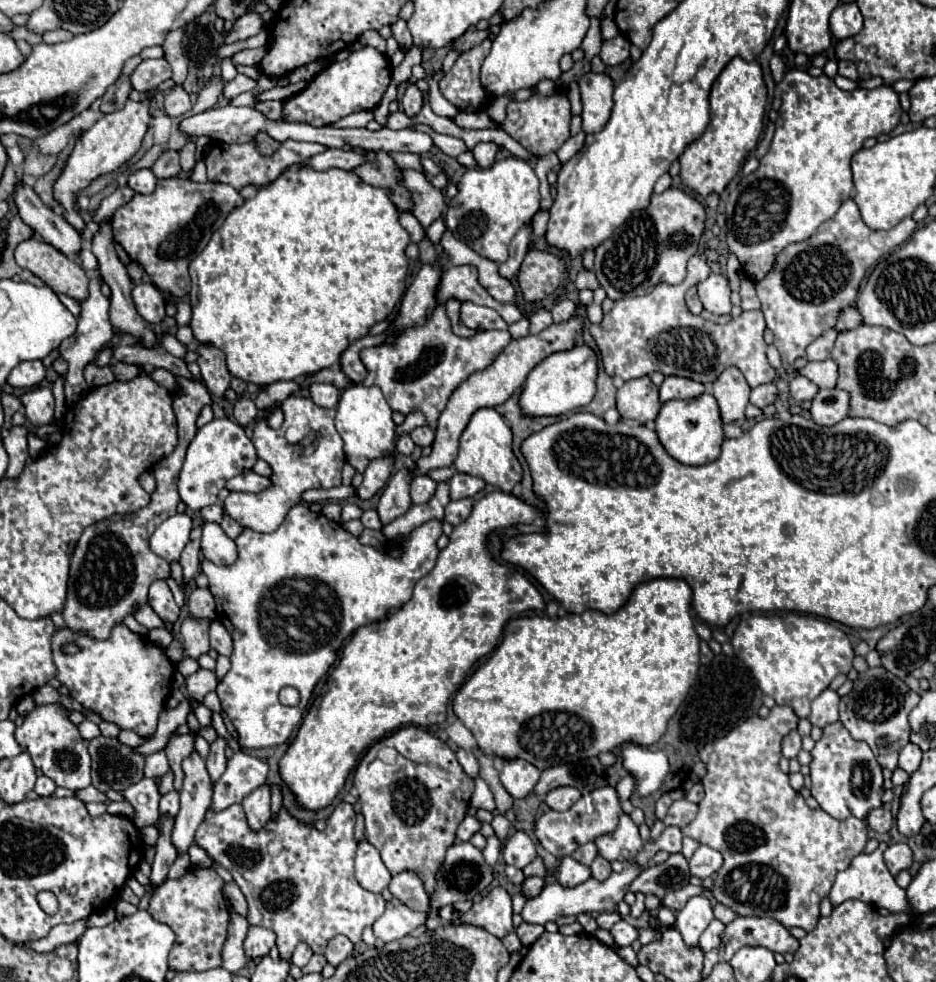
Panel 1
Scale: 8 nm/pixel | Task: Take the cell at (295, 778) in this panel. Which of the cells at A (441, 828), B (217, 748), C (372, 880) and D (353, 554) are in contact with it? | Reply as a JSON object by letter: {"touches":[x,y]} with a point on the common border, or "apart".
{"A":{"touches":[407,725]},"B":"apart","C":"apart","D":{"touches":[380,620]}}

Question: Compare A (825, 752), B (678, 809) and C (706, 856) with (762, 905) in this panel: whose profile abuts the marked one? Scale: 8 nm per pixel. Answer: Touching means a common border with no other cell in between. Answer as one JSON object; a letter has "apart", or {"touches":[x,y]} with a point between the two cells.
{"A":{"touches":[839,818]},"B":{"touches":[693,818]},"C":{"touches":[718,852]}}

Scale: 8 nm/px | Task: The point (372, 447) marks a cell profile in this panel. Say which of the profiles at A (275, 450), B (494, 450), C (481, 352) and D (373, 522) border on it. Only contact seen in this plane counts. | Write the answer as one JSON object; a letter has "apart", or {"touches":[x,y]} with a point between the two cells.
{"A":{"touches":[339,434]},"B":"apart","C":{"touches":[382,394]},"D":"apart"}

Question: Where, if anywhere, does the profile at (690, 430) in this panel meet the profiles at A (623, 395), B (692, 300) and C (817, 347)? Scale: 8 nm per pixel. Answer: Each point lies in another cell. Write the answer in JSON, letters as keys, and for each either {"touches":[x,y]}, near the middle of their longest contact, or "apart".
{"A":{"touches":[657,414]},"B":"apart","C":"apart"}

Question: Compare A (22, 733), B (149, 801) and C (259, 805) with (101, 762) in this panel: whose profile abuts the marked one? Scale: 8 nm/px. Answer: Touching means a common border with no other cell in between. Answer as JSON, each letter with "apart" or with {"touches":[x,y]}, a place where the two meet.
{"A":{"touches":[91,762]},"B":{"touches":[131,784]},"C":"apart"}

